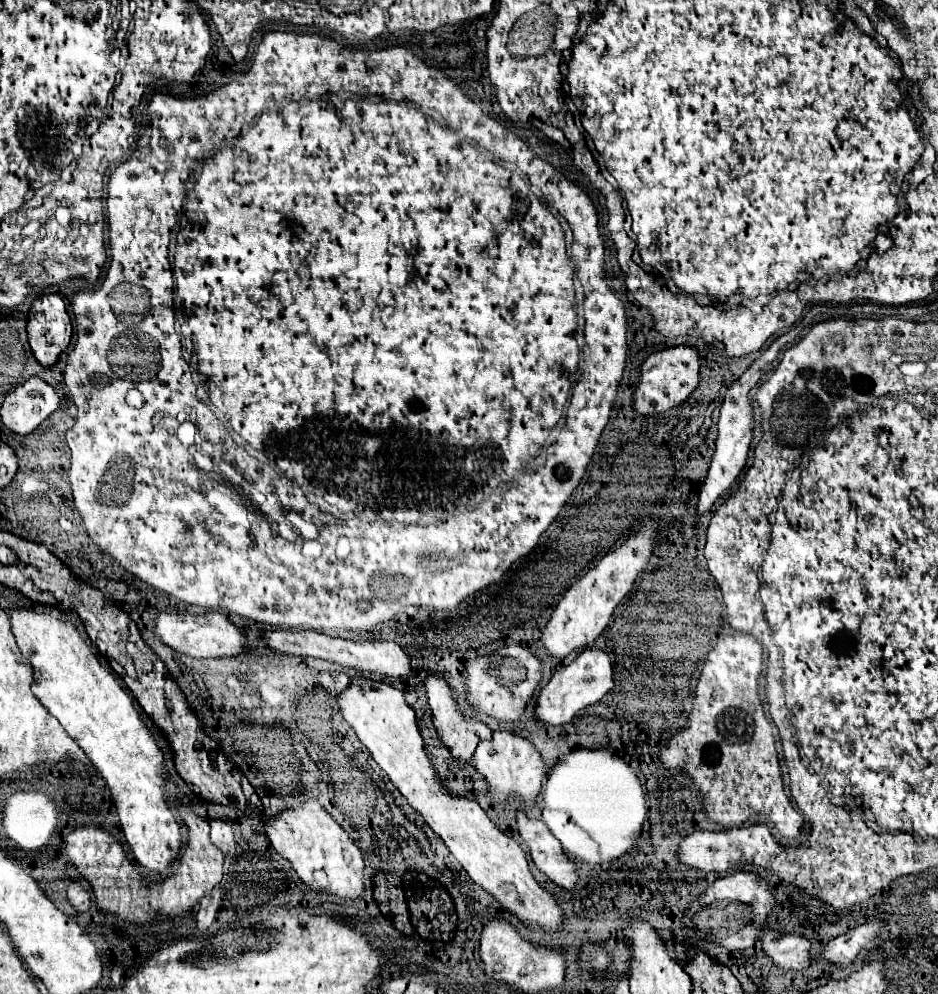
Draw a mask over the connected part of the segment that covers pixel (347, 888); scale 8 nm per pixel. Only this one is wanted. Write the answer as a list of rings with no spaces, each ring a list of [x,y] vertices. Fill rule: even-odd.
[[[304,800],[302,804],[296,804],[294,808],[280,812],[274,820],[264,822],[266,834],[274,850],[290,862],[292,870],[298,874],[302,884],[308,890],[314,892],[330,892],[336,894],[342,900],[360,900],[364,894],[364,858],[360,848],[352,842],[352,838],[334,822],[334,818],[316,802],[316,800]]]

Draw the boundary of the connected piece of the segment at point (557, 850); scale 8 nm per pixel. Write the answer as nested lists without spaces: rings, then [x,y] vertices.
[[[524,812],[516,814],[518,814],[518,832],[528,844],[534,864],[554,884],[562,886],[568,892],[574,892],[578,886],[578,872],[574,862],[566,858],[560,842],[550,834],[550,830],[540,820],[528,818]]]

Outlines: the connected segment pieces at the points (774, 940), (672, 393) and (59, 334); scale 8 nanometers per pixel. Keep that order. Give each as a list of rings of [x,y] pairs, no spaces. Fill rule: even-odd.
[[[770,930],[762,936],[762,950],[784,970],[804,970],[810,966],[810,942],[804,936],[782,936]]]
[[[676,346],[676,348],[662,350],[662,352],[654,352],[642,364],[640,378],[632,396],[634,400],[632,408],[642,416],[652,416],[652,414],[660,414],[670,408],[676,408],[698,386],[698,376],[700,376],[700,358],[698,358],[696,348]]]
[[[58,294],[38,296],[32,302],[26,330],[36,360],[48,370],[54,368],[72,338],[72,324],[64,300]]]

